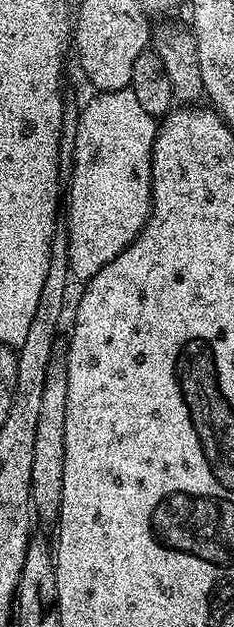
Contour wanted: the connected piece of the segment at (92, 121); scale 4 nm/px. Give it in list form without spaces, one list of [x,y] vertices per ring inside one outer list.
[[[129,87],[121,91],[109,91],[108,93],[96,92],[94,96],[95,98],[91,102],[87,101],[80,111],[80,121],[77,123],[76,146],[73,150],[73,173],[69,182],[71,194],[68,197],[66,194],[65,197],[65,209],[67,205],[65,224],[67,227],[67,238],[69,239],[67,267],[70,276],[74,280],[76,277],[79,283],[90,281],[93,275],[97,275],[97,271],[101,271],[101,267],[105,267],[105,263],[117,259],[117,255],[121,255],[121,251],[125,251],[125,247],[129,247],[133,243],[133,239],[143,230],[145,223],[151,218],[151,152],[155,142],[156,118],[151,117],[149,111],[145,111],[145,107],[141,107],[141,102],[138,101],[137,95],[133,95],[133,91]]]

